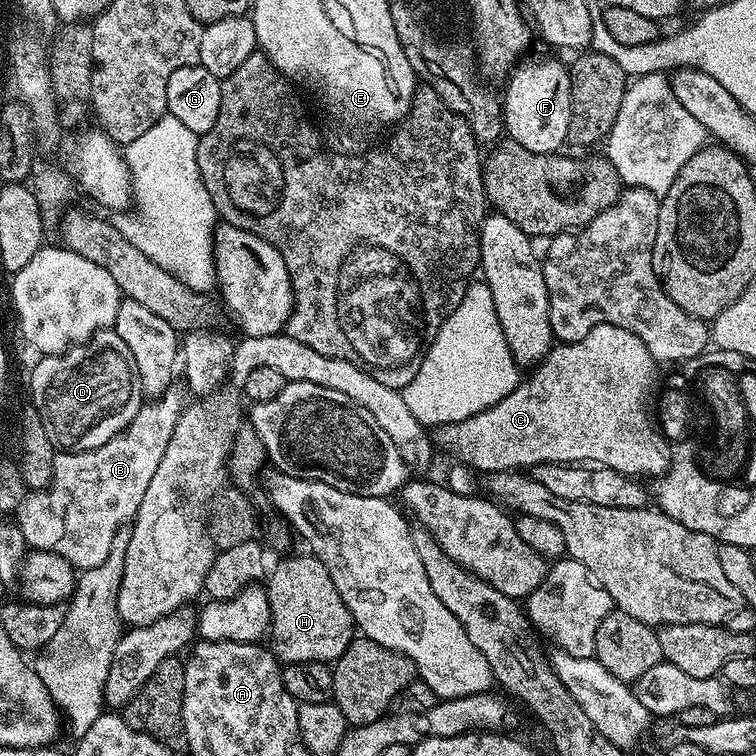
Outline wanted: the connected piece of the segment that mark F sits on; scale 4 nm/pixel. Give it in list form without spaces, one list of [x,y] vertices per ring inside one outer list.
[[[527,60],[512,69],[502,91],[504,131],[526,150],[560,152],[568,139],[572,113],[569,65],[560,60]]]

